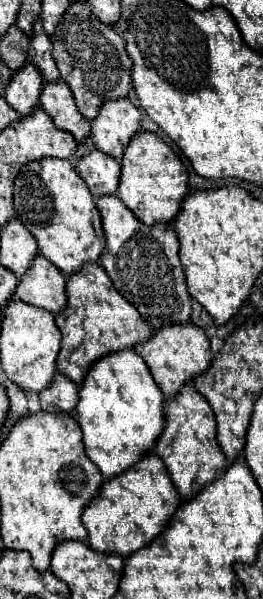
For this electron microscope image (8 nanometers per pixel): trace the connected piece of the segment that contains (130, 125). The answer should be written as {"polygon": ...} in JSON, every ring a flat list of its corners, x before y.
{"polygon":[[114,99,104,103,104,107,100,107,100,115,96,115,96,119,92,119,90,123,90,139,94,147,112,155,114,159,122,157,128,141,138,131,140,131,140,111,130,103,130,99]]}

